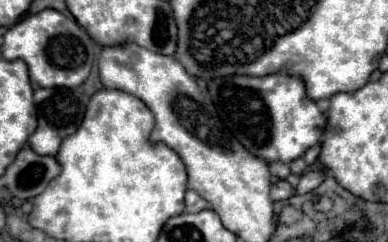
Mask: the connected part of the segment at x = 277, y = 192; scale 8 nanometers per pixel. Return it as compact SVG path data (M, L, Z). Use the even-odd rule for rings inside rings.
M276 181L276 183L272 185L272 189L270 189L270 197L272 197L274 201L284 201L284 199L288 199L290 195L292 195L292 187L290 187L288 181Z

